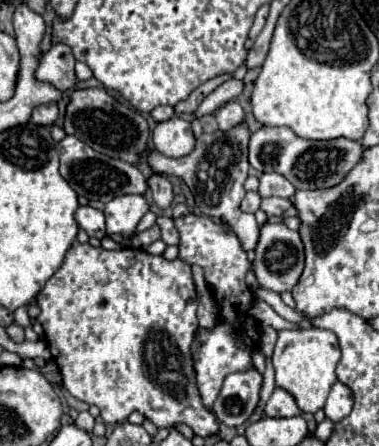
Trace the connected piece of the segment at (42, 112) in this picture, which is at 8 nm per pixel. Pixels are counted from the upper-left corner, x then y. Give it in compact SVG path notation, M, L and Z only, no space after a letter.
M51 103L37 105L37 107L33 109L31 121L37 123L37 125L53 125L55 119L57 119L57 111L55 111L55 105L51 105Z

